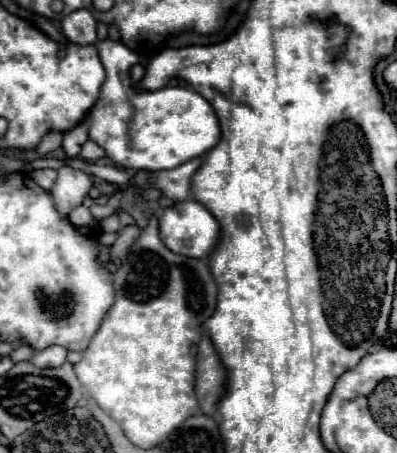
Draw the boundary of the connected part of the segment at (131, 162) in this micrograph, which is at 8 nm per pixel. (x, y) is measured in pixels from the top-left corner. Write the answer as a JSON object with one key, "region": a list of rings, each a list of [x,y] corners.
{"region":[[[111,39],[99,43],[99,57],[107,71],[107,79],[101,85],[101,93],[93,109],[89,111],[89,138],[105,149],[107,157],[121,169],[145,169],[145,171],[161,171],[161,169],[173,169],[189,159],[205,155],[209,149],[213,149],[221,137],[219,121],[205,97],[201,97],[197,91],[189,91],[187,87],[163,87],[157,91],[147,91],[137,87],[137,83],[131,79],[129,71],[131,65],[137,63],[137,53],[129,47],[115,43]]]}

